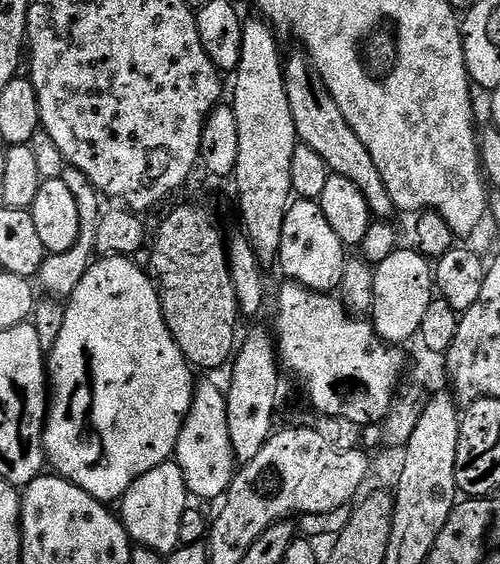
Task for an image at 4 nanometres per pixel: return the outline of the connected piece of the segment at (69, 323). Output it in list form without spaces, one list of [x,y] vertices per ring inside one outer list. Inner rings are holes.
[[[125,256],[98,259],[65,301],[66,313],[54,349],[48,352],[48,407],[42,445],[55,473],[79,484],[97,500],[118,502],[142,473],[175,455],[182,423],[194,402],[196,372],[170,333],[158,289],[147,269],[137,268],[133,259]]]

